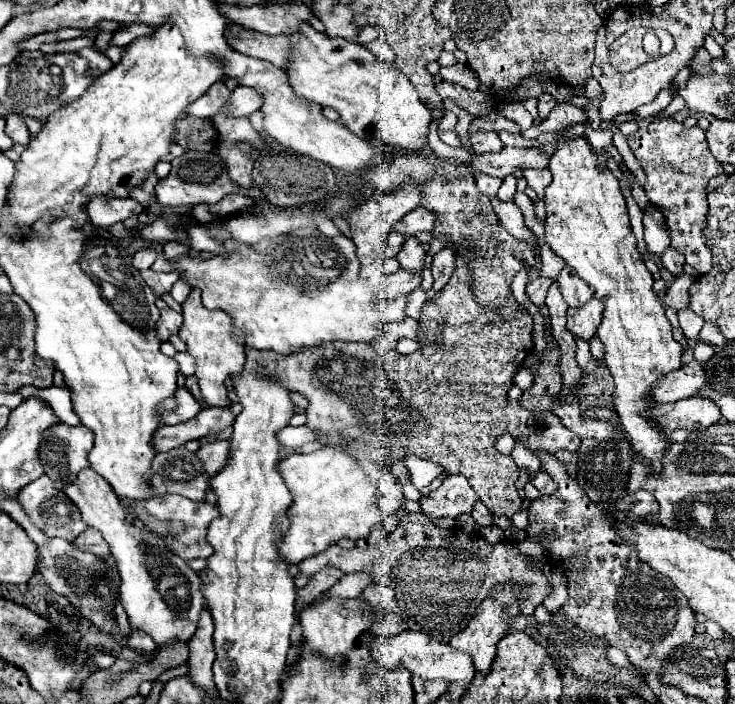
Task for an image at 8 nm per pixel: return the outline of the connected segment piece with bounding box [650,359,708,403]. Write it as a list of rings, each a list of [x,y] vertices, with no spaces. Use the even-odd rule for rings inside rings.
[[[690,361],[688,365],[682,365],[678,371],[666,375],[662,381],[658,381],[650,393],[652,399],[658,403],[674,403],[678,399],[686,399],[696,395],[706,385],[706,369],[700,361]]]

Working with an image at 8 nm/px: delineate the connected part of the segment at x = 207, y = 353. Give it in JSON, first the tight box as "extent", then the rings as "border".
{"extent":[180,287,244,405],"border":[[[198,287],[190,291],[188,299],[182,303],[182,315],[184,323],[180,327],[180,337],[186,341],[188,353],[196,357],[196,377],[200,391],[206,399],[206,405],[230,405],[228,401],[228,389],[226,379],[234,373],[238,373],[244,367],[244,345],[242,345],[242,331],[234,327],[234,321],[230,319],[226,311],[210,311],[200,301]]]}

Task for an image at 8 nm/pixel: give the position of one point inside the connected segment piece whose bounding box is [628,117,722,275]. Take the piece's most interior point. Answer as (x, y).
(677, 161)

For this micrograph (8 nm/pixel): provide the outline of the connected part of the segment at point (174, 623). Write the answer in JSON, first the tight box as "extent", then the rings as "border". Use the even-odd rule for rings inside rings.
{"extent":[64,467,206,647],"border":[[[90,467],[82,469],[76,479],[64,487],[64,493],[80,509],[84,523],[98,529],[110,547],[120,575],[120,601],[130,627],[148,633],[158,647],[174,641],[188,641],[196,631],[200,611],[206,603],[200,591],[200,573],[192,571],[174,551],[168,551],[164,541],[150,531],[126,527],[126,523],[122,523],[122,505],[114,499],[114,491],[110,491],[110,485],[100,475],[94,475]]]}

